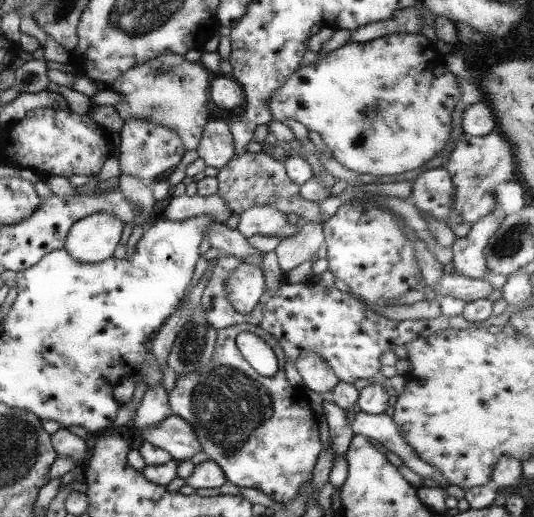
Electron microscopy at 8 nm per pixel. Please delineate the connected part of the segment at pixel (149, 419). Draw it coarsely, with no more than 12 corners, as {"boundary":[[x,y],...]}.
{"boundary":[[162,385],[147,388],[132,418],[143,429],[171,415]]}

